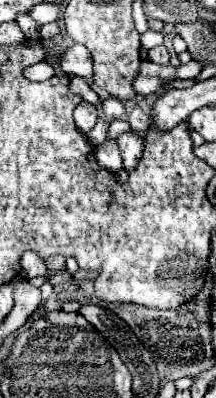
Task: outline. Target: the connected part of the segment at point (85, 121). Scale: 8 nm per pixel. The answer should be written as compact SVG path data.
M81 101L77 105L77 109L75 109L75 123L77 123L77 127L83 133L89 133L93 129L95 121L97 121L97 109L95 109L95 105L91 105L87 101Z

